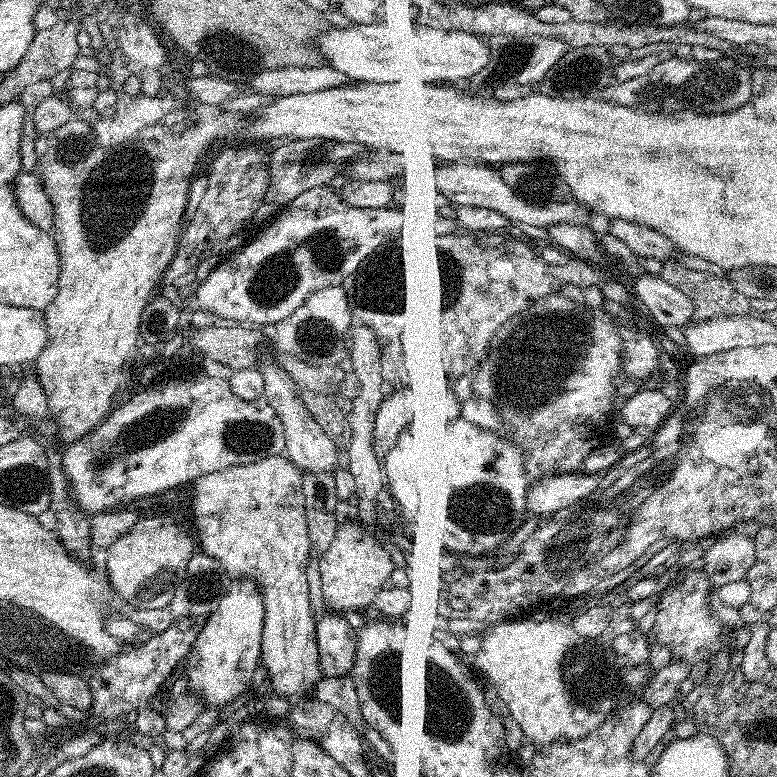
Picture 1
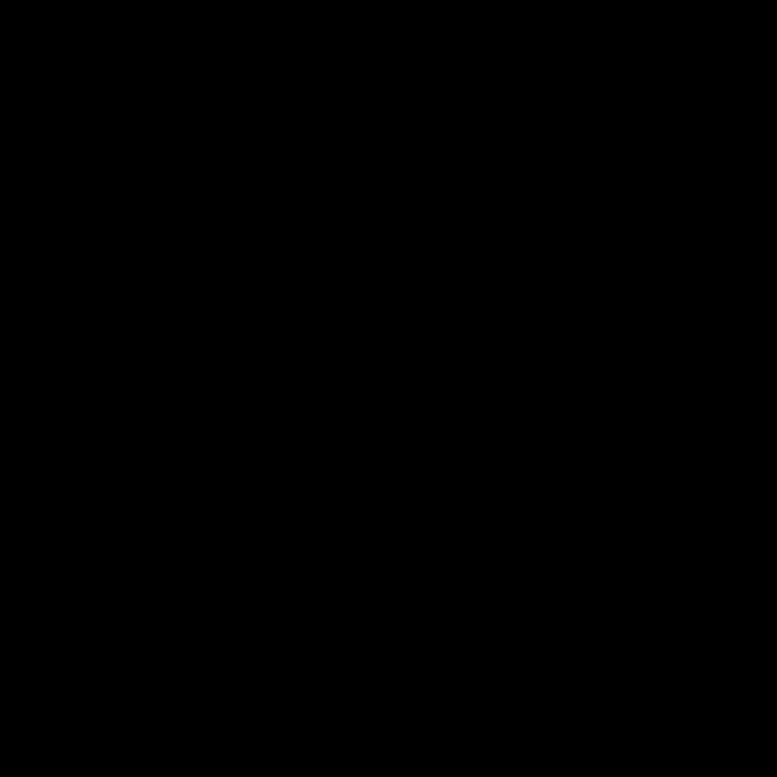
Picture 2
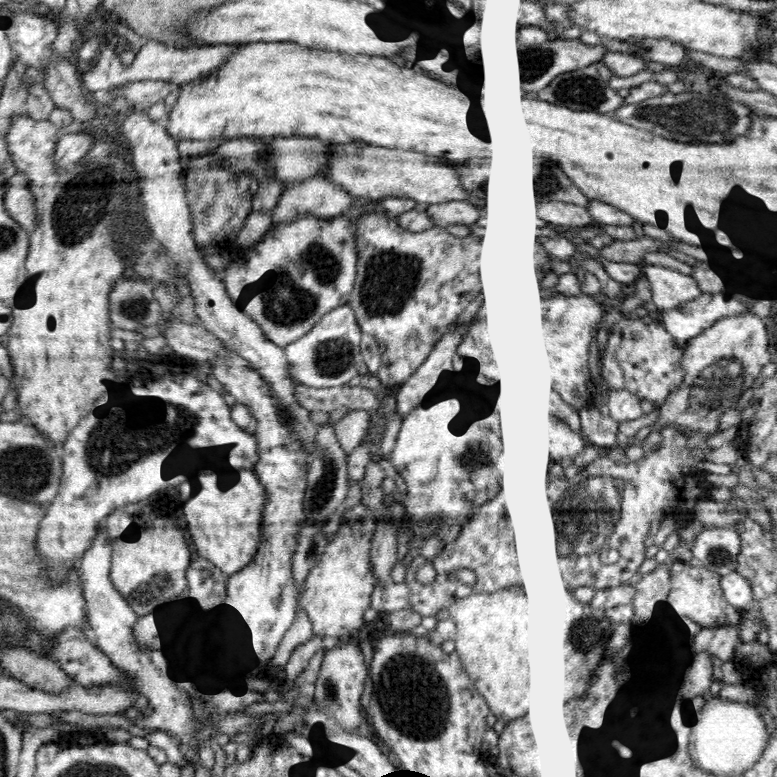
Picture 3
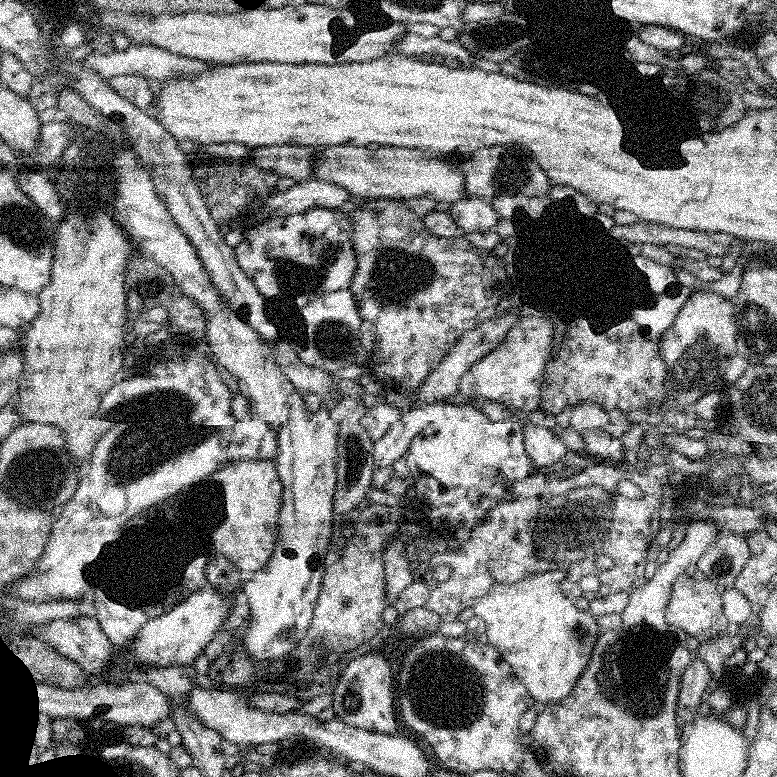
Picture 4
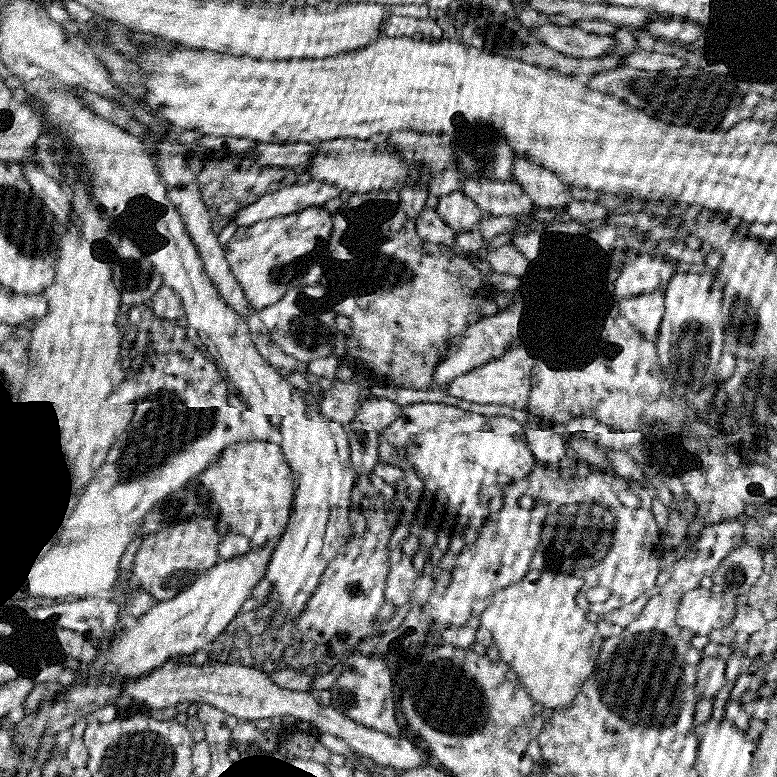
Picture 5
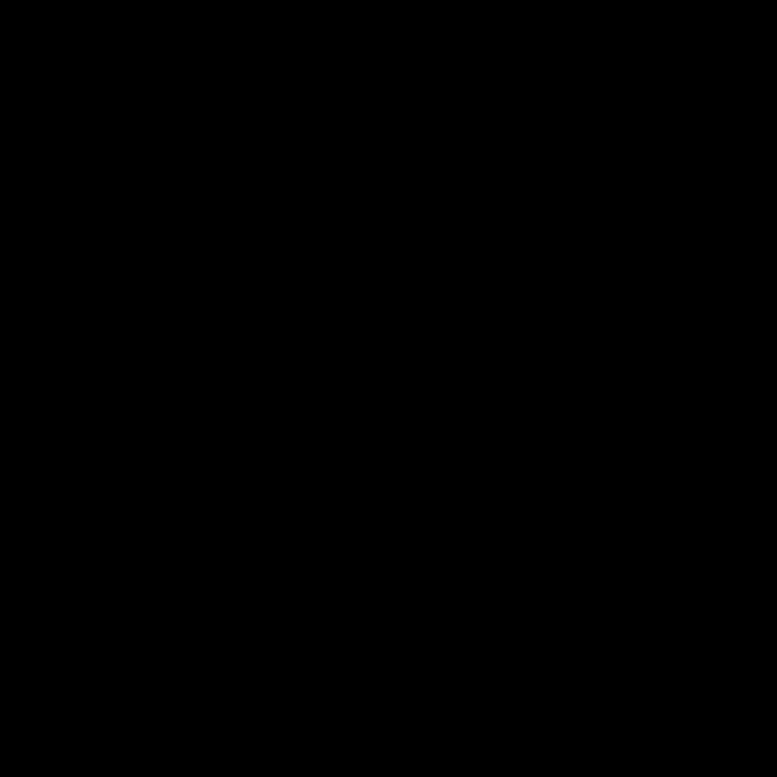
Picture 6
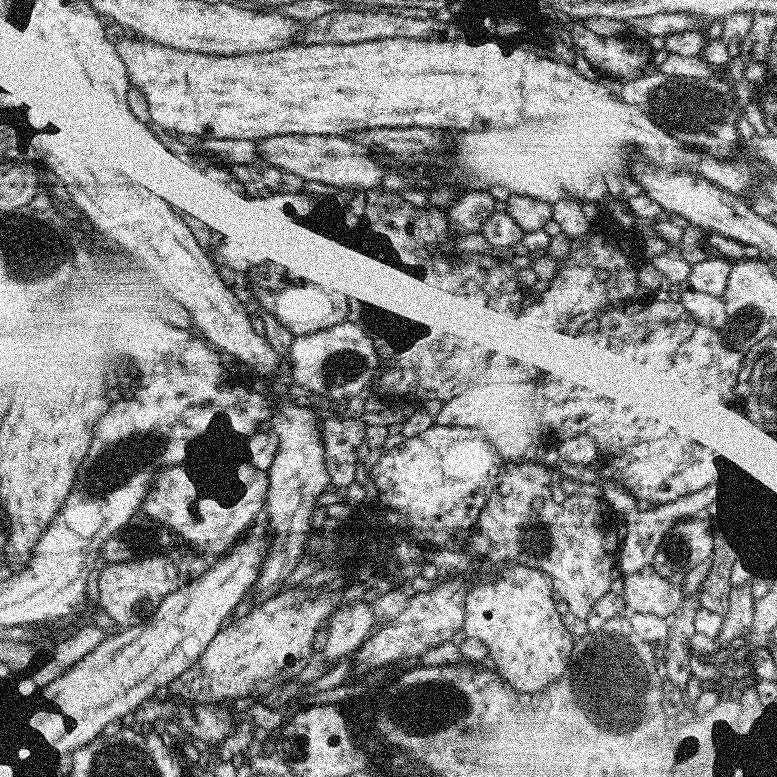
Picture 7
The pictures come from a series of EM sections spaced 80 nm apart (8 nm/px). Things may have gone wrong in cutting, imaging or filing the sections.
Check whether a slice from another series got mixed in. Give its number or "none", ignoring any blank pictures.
none

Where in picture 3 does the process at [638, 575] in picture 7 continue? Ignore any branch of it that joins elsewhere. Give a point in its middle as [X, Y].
[696, 592]

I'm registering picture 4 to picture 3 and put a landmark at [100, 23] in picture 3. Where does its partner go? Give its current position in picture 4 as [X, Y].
[80, 9]

